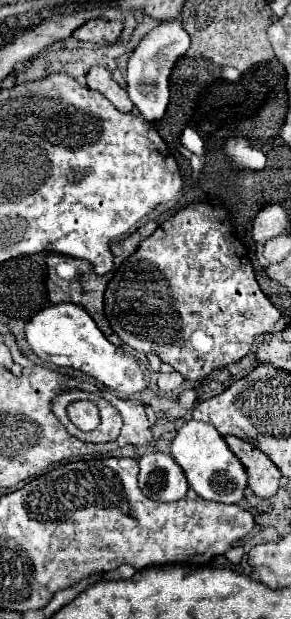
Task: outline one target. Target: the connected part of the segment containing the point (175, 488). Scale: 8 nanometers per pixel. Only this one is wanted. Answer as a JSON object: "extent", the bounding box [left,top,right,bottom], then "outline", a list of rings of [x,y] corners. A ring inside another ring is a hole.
{"extent":[140,453,188,501],"outline":[[[146,453],[140,463],[140,489],[154,501],[178,501],[186,495],[188,483],[182,469],[170,459],[168,453]]]}

